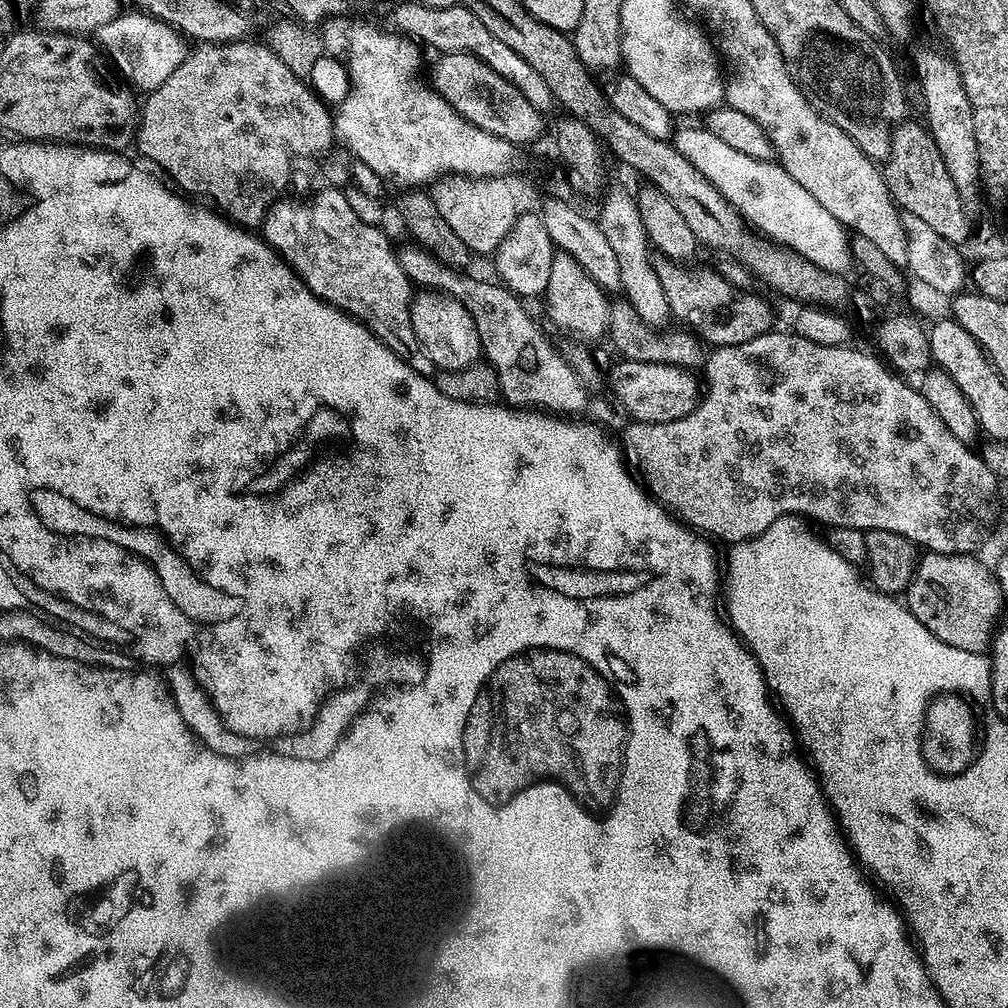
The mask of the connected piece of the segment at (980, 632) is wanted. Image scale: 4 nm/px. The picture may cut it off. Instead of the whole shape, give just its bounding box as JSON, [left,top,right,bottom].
[906,551,1006,653]

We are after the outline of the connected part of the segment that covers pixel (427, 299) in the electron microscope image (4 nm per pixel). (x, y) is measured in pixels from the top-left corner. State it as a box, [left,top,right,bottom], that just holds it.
[411,289,482,372]

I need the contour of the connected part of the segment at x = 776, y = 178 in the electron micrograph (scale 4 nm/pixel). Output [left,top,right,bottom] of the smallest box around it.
[706,150,854,273]

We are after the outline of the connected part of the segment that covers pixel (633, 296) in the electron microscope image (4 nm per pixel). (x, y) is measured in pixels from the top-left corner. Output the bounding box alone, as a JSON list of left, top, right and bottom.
[598,188,670,326]

